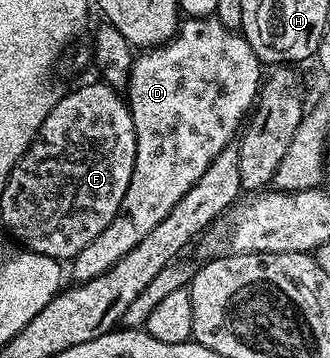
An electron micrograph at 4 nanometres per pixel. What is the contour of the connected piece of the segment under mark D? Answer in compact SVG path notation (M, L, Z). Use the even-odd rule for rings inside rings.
M216 17L183 18L177 35L158 47L143 50L133 60L128 86L128 106L136 139L132 177L111 223L72 260L73 278L77 282L87 283L92 277L100 277L100 273L116 265L124 253L132 253L132 249L136 249L136 245L140 245L140 241L144 241L144 237L148 237L148 233L152 233L152 229L156 229L156 225L160 225L160 221L172 213L180 197L184 197L184 193L188 193L188 189L192 189L192 185L204 177L204 169L212 165L221 151L231 146L230 138L234 139L239 134L240 124L255 106L263 79L263 64L256 57L246 36L228 29Z

